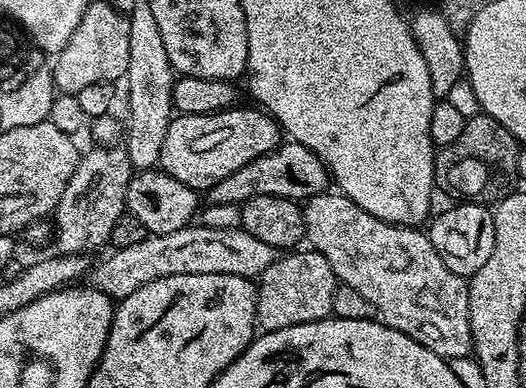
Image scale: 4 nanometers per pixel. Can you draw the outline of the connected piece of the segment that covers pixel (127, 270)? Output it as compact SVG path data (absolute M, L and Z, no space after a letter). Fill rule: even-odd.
M194 222L183 230L175 230L175 234L150 234L143 242L111 252L98 268L96 265L88 273L87 280L114 302L127 298L127 294L135 294L139 286L147 286L147 282L155 282L155 278L171 278L175 274L235 274L259 278L279 255L278 248L267 246L267 242L259 242L259 238L247 234L241 227L212 228L200 222Z

